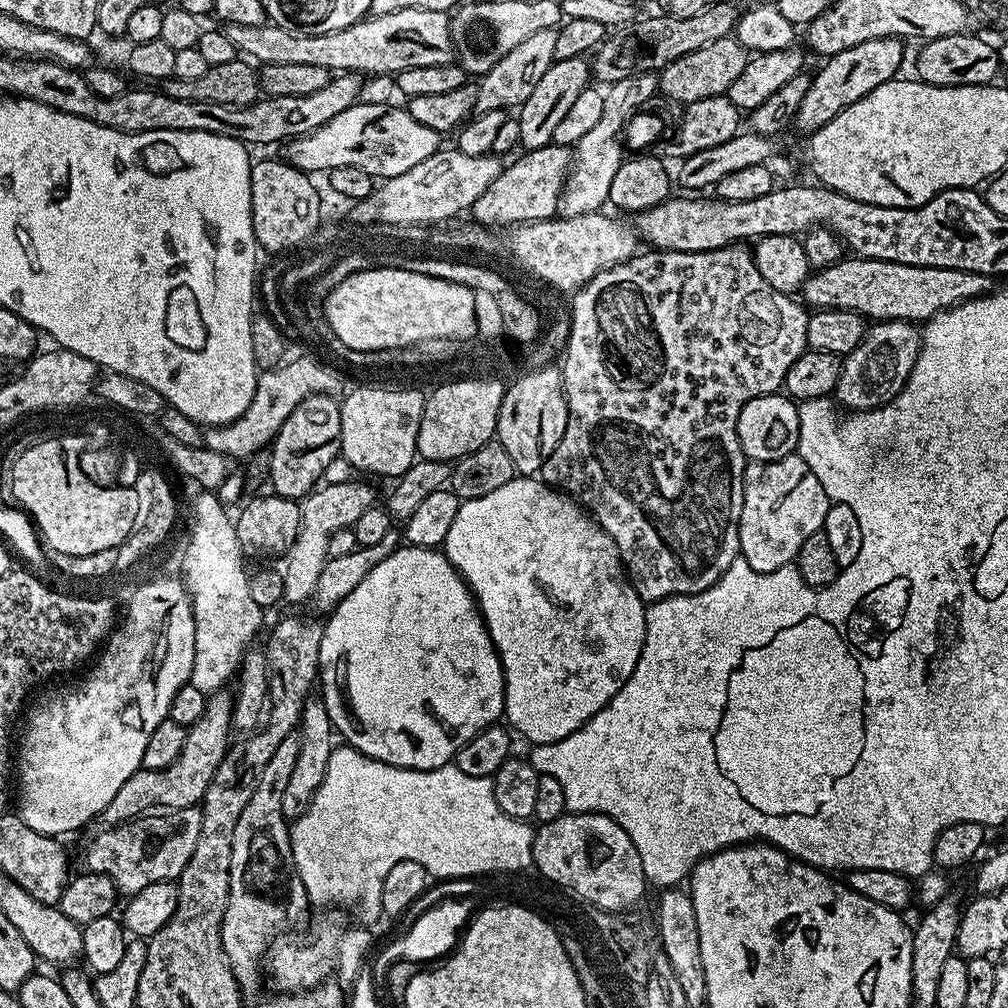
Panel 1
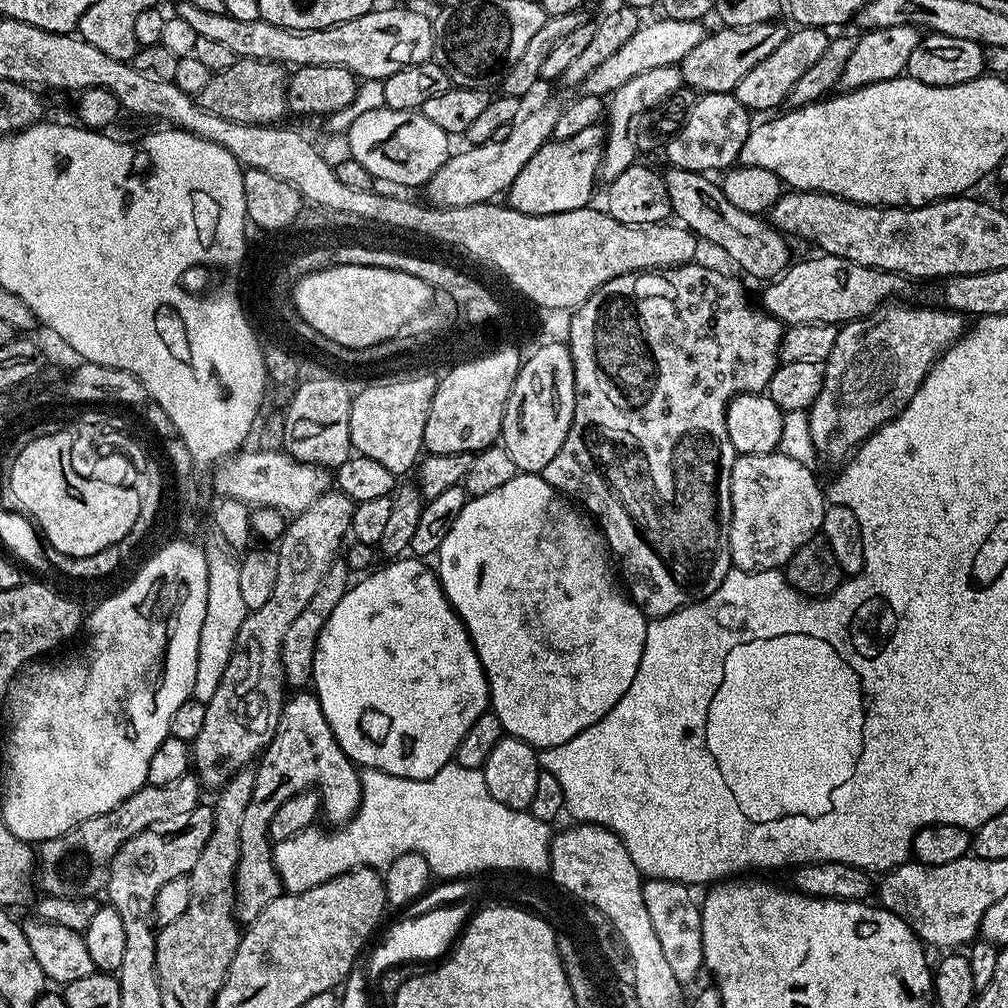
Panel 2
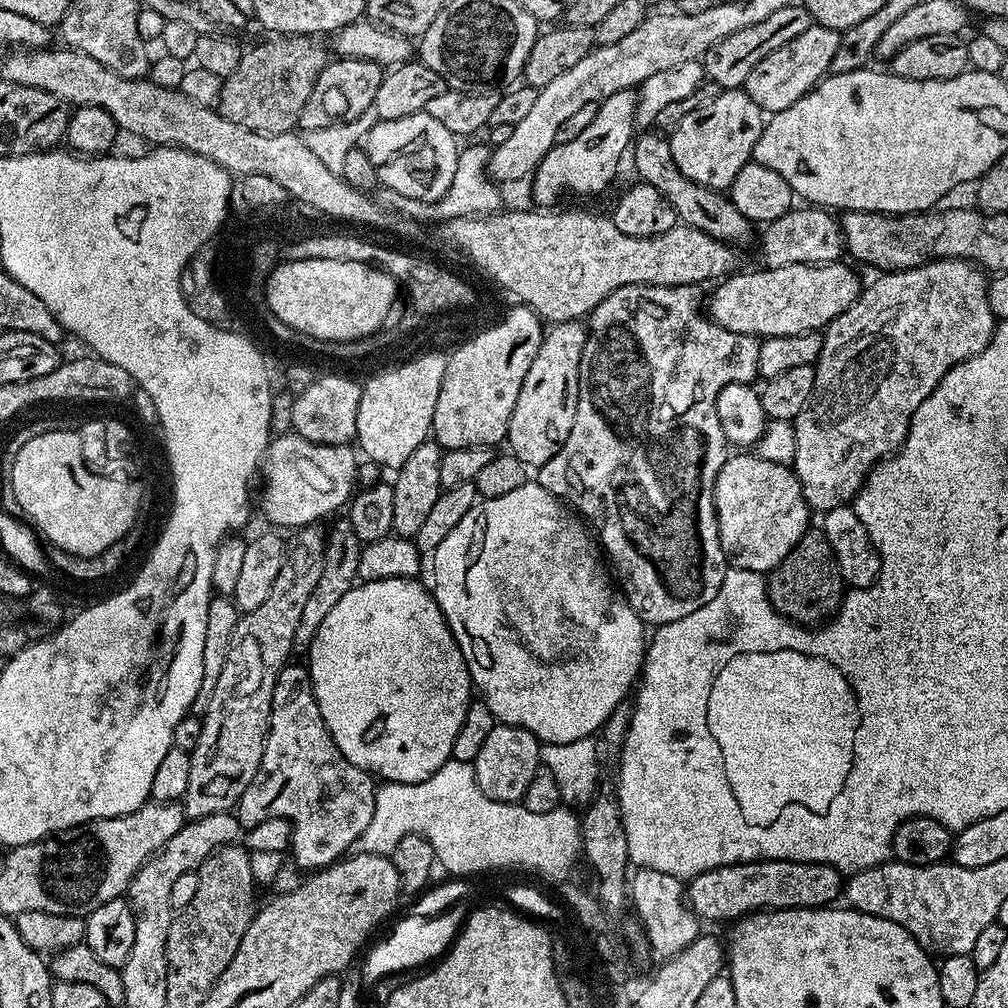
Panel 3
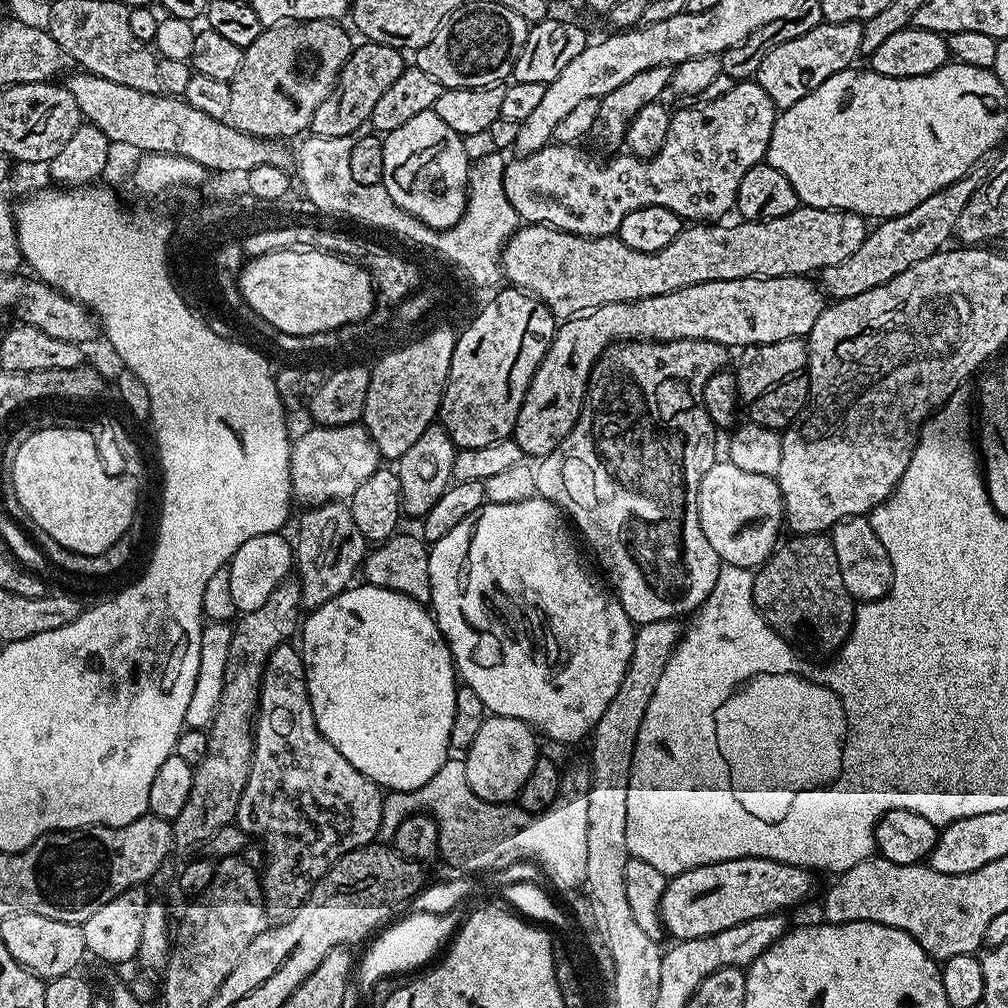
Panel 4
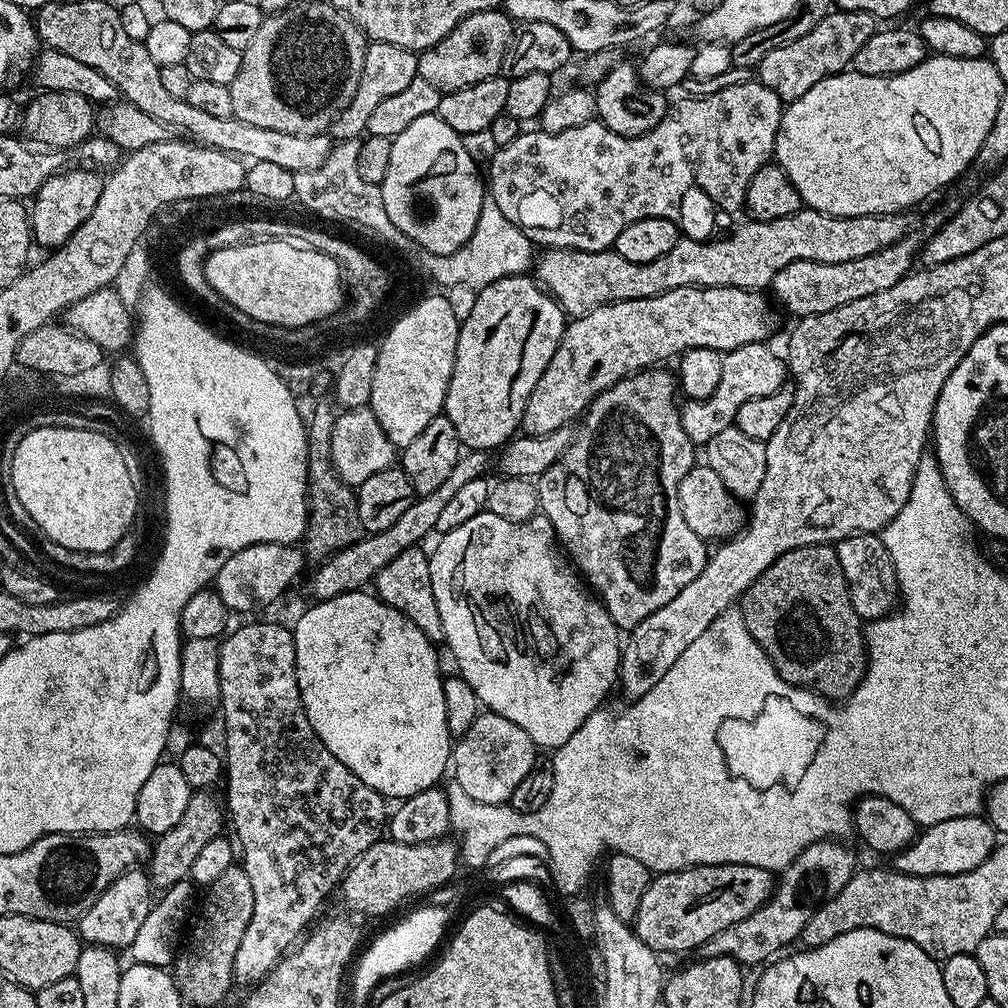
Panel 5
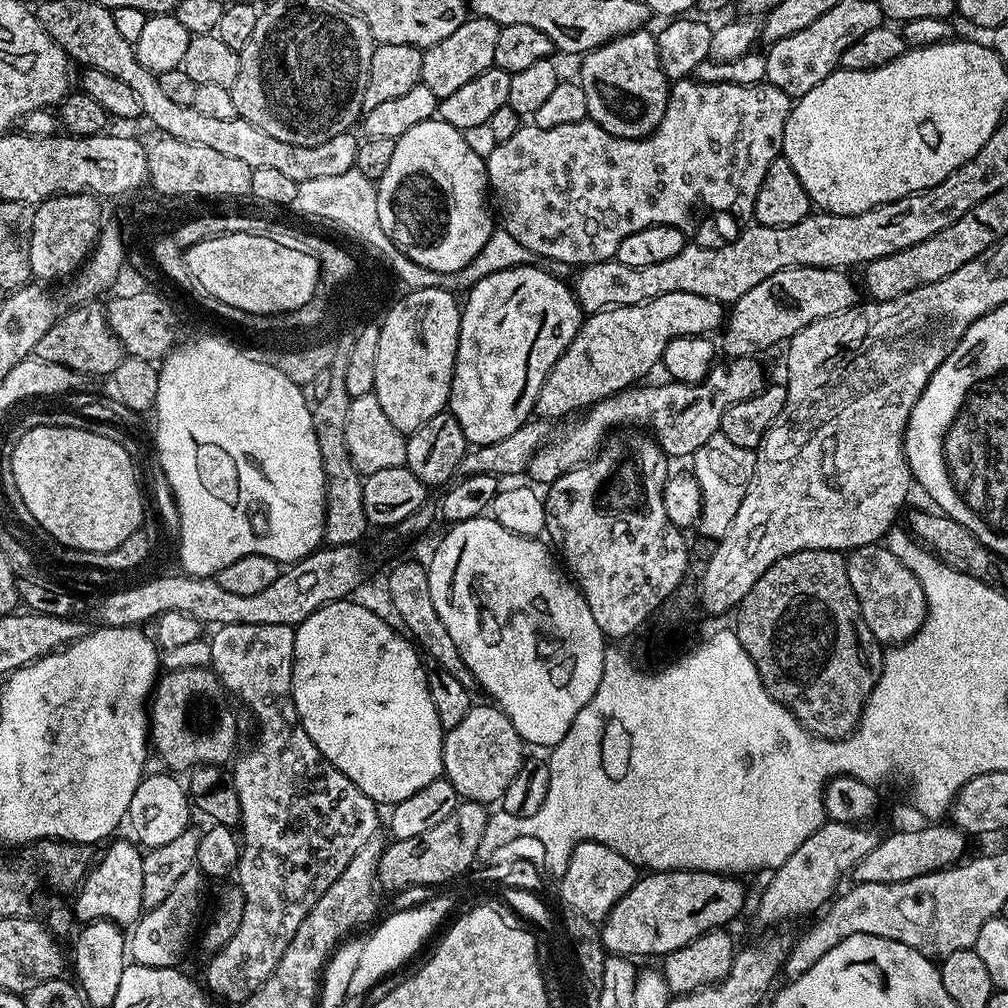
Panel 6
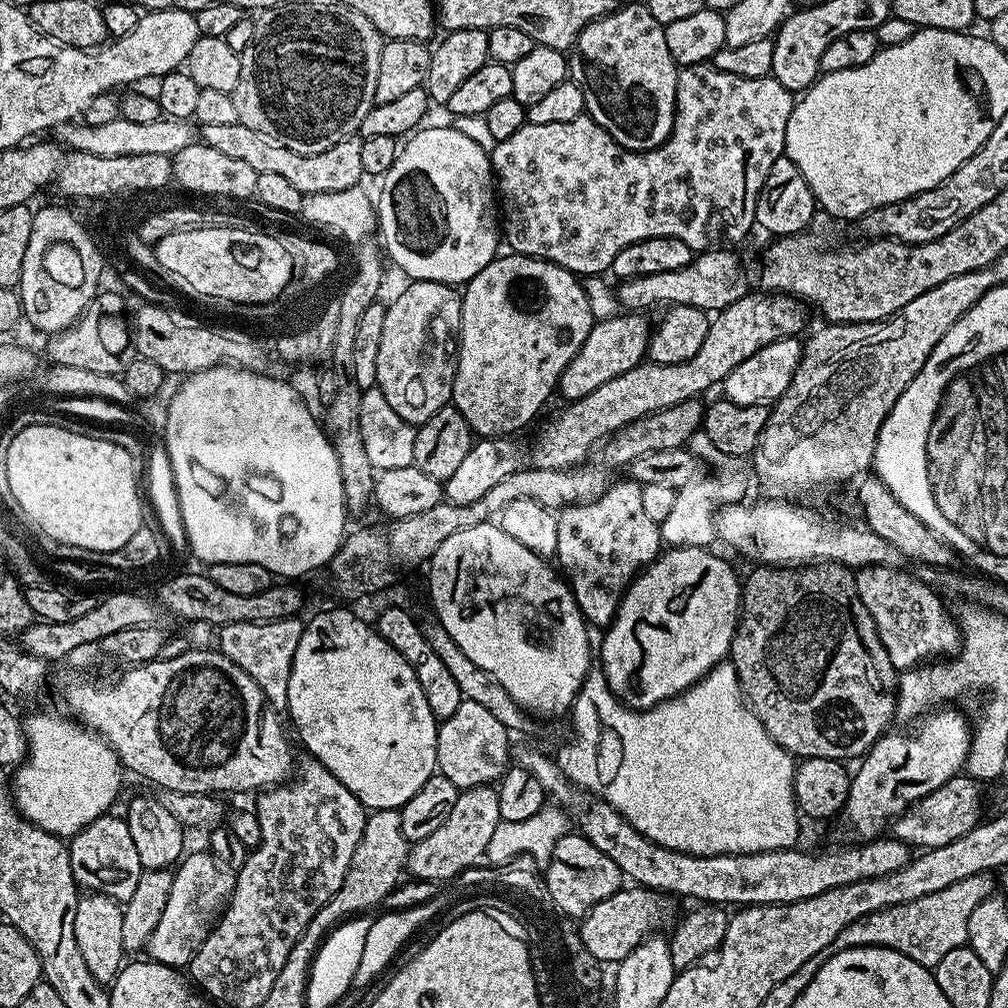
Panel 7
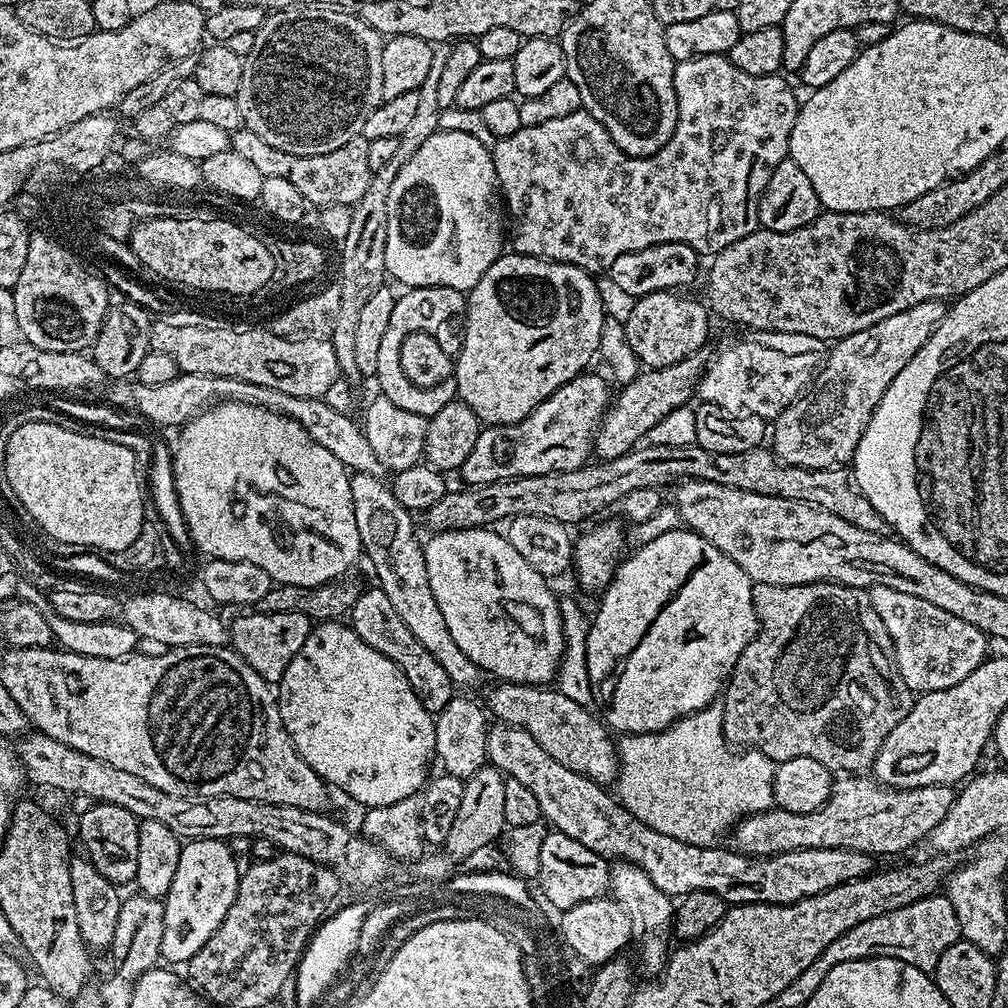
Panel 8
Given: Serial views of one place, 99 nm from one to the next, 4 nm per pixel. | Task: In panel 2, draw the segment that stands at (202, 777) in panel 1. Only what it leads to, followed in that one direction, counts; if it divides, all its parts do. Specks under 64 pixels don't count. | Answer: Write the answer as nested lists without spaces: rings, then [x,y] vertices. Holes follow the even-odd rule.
[[[192,774],[164,788],[147,783],[114,810],[82,822],[58,838],[43,841],[38,848],[38,884],[40,880],[43,891],[50,896],[65,896],[71,900],[99,897],[99,892],[101,895],[107,889],[108,867],[119,848],[136,834],[142,834],[142,830],[170,822],[170,818],[178,818],[178,814],[190,814],[190,810],[201,803],[200,792],[202,785]]]

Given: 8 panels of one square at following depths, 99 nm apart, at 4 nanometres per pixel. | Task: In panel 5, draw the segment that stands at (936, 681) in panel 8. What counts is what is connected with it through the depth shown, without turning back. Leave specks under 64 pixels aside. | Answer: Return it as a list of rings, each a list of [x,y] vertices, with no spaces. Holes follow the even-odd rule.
[[[855,532],[844,540],[836,541],[834,547],[838,554],[838,562],[842,562],[842,574],[848,583],[850,602],[854,602],[854,610],[861,621],[877,620],[893,611],[900,598],[900,587],[896,581],[894,562],[883,539],[870,532]]]

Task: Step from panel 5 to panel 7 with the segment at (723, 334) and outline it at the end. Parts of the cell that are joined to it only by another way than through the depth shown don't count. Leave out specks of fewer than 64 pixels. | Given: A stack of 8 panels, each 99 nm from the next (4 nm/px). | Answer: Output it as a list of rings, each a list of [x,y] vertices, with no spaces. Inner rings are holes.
[[[624,314],[628,316],[612,316],[609,320],[597,319],[592,325],[586,342],[574,354],[570,366],[560,375],[558,385],[559,395],[565,396],[565,401],[580,400],[586,394],[598,390],[602,382],[610,382],[610,378],[618,378],[618,374],[626,374],[626,370],[637,368],[645,363],[648,355],[650,339],[650,324],[643,320],[640,314]]]

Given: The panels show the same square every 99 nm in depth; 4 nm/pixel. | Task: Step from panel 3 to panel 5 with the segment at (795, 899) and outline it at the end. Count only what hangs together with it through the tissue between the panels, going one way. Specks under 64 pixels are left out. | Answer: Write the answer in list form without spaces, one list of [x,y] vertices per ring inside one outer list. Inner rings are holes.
[[[699,864],[677,872],[653,875],[646,894],[638,902],[634,931],[657,954],[698,950],[726,926],[750,918],[776,891],[778,880],[762,866],[745,864]]]

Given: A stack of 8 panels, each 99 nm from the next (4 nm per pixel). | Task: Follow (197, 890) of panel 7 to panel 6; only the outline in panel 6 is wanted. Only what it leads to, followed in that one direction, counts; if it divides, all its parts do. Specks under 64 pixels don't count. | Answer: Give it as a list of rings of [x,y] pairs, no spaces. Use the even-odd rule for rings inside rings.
[[[193,866],[178,878],[178,886],[170,890],[170,895],[156,908],[147,909],[136,921],[130,932],[130,939],[126,948],[131,959],[142,966],[154,966],[155,968],[174,968],[181,962],[184,951],[188,948],[188,939],[192,936],[192,927],[196,924],[196,911],[200,908],[200,895],[204,888],[200,885],[202,873],[199,868]]]

